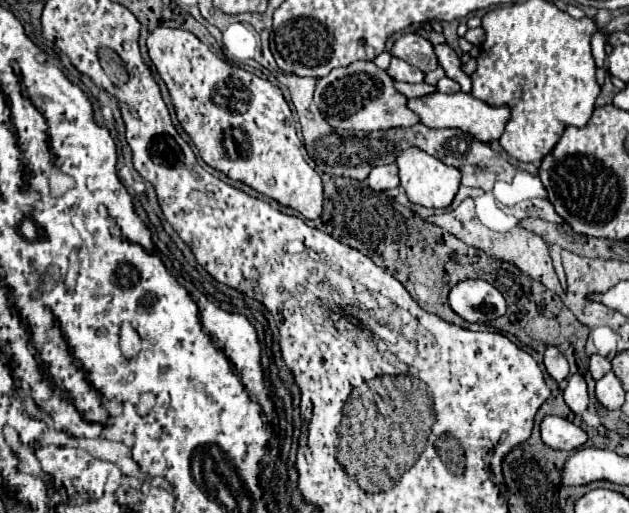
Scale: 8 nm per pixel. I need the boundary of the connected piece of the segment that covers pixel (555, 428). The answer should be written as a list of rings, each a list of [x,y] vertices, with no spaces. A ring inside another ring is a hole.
[[[547,416],[541,422],[541,438],[555,450],[577,450],[587,442],[587,434],[581,426],[559,416]]]

